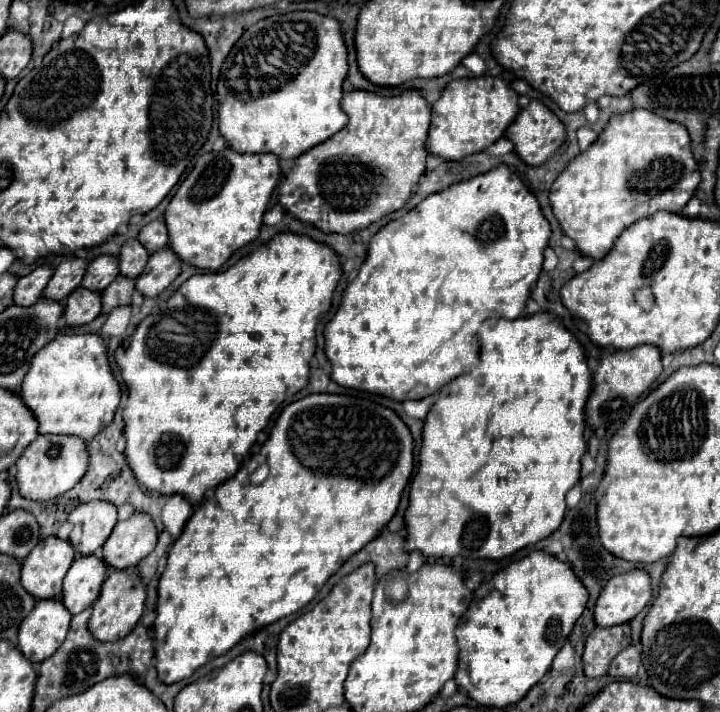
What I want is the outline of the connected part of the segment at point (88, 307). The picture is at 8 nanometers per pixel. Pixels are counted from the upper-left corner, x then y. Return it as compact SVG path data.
M77 287L73 295L67 299L65 319L67 325L85 325L99 317L103 311L101 307L101 291L89 291L85 287Z

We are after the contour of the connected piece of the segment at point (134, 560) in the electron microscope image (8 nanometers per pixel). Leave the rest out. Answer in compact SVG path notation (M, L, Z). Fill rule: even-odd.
M133 513L129 519L119 521L113 527L113 533L109 535L109 539L105 541L103 549L101 549L101 557L107 561L109 567L115 569L127 569L127 567L135 567L141 559L145 559L157 545L157 527L153 523L153 519L149 519L149 515L137 515Z

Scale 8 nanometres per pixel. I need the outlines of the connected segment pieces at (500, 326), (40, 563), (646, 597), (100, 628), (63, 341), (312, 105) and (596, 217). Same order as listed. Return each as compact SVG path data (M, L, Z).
M541 311L535 315L525 315L517 319L487 319L481 323L477 331L479 343L481 343L481 359L479 363L469 371L469 375L459 375L451 383L447 383L439 391L439 399L433 403L429 415L425 417L423 425L423 447L419 453L419 471L413 477L411 483L411 495L409 495L409 511L405 511L405 521L409 527L409 537L405 543L407 551L421 551L427 557L455 557L463 555L469 559L503 559L517 551L521 551L527 545L535 545L537 541L549 537L557 527L561 525L561 519L565 517L567 503L565 495L567 491L579 483L581 479L581 459L587 453L587 441L585 441L585 399L589 399L591 391L591 371L585 361L583 345L575 335L571 335L559 317Z
M55 535L41 539L21 567L23 587L35 599L61 599L61 583L73 563L73 547Z
M633 569L609 579L595 603L595 623L611 627L631 621L653 599L651 577L643 569Z
M137 569L129 571L109 571L107 579L101 587L101 595L93 605L93 615L89 619L89 631L99 641L117 641L125 637L141 619L147 601L147 587L137 573Z
M97 333L59 335L47 343L31 361L21 385L21 399L37 417L39 433L93 439L111 423L121 401L121 385L111 371L103 337Z
M293 11L293 13L273 15L273 17L261 19L259 23L251 25L239 37L239 41L233 45L229 57L225 59L221 71L223 71L225 77L219 81L219 89L217 89L217 93L219 93L219 131L227 139L229 147L237 149L239 153L275 153L279 159L293 159L293 157L299 157L301 153L309 151L311 147L323 143L325 139L329 139L337 131L341 131L349 121L349 117L341 109L343 81L349 73L349 55L347 55L347 45L345 45L345 37L343 37L343 31L341 31L341 23L335 17L319 15L315 11Z
M633 109L621 115L613 115L599 135L599 139L583 153L579 153L551 187L551 207L559 219L563 233L575 241L579 251L593 259L603 259L615 245L623 229L635 221L649 217L657 211L679 213L695 195L701 183L701 173L691 151L689 131L679 123L661 119L645 109Z

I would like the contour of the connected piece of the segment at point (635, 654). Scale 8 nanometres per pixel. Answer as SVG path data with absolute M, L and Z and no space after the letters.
M629 645L625 651L613 659L609 667L611 677L623 677L623 679L633 679L637 675L637 669L641 667L641 647L639 645Z

